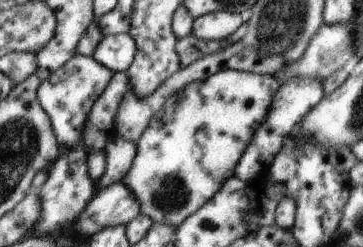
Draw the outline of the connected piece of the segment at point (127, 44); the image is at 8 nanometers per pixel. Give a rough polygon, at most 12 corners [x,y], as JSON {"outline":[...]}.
{"outline":[[128,33],[103,37],[92,57],[126,73],[136,51]]}

